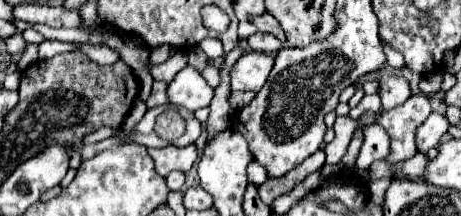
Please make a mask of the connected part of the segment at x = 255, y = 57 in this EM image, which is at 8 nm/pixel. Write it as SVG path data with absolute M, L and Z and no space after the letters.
M252 51L252 53L242 55L230 73L232 91L254 91L254 93L258 93L264 87L272 67L274 67L274 57L268 53Z

